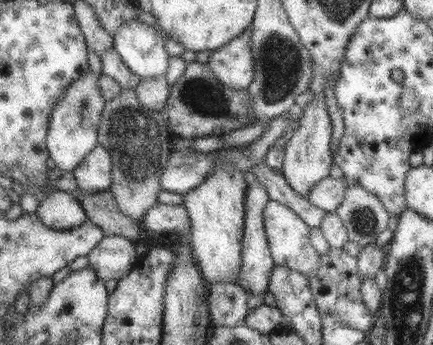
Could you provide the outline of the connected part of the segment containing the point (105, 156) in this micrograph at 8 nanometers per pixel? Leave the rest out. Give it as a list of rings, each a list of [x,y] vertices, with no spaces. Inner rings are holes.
[[[102,144],[74,172],[79,190],[88,192],[110,191],[114,184],[114,153]]]

